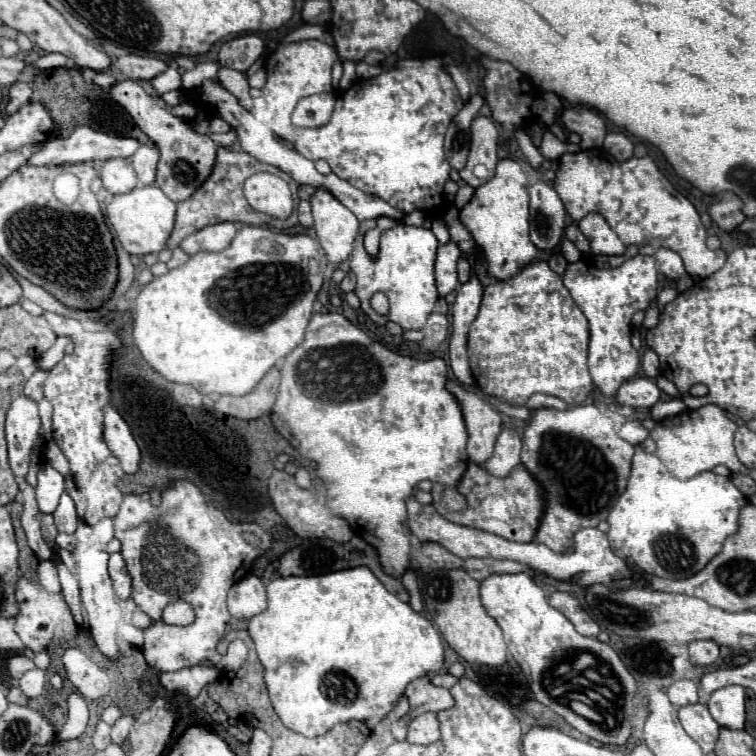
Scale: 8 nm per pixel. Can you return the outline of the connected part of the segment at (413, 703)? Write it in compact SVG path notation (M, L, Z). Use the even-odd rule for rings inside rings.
M428 676L410 682L406 686L406 698L410 702L410 718L420 716L424 712L440 712L454 704L450 692L446 688L434 686Z

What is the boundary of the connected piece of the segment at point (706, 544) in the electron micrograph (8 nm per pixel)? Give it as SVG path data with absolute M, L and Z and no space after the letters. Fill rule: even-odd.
M636 446L626 492L608 513L608 540L616 556L622 556L626 562L648 574L672 580L688 578L700 572L722 550L722 542L738 530L738 512L744 504L746 498L726 476L702 472L690 480L678 480L670 476L656 454L648 454L640 450L640 446Z

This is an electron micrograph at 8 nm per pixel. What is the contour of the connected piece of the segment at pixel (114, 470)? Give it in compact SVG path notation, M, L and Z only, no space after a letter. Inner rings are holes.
M110 456L106 458L92 476L78 482L80 490L88 500L86 524L96 524L102 518L114 518L122 504L122 492L118 490L118 480L124 476L120 462Z

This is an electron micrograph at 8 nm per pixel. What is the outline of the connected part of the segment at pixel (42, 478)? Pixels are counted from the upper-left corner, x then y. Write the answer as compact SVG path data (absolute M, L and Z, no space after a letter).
M44 466L38 472L38 486L36 486L36 502L42 514L52 514L58 506L60 494L64 492L64 478L52 466Z

